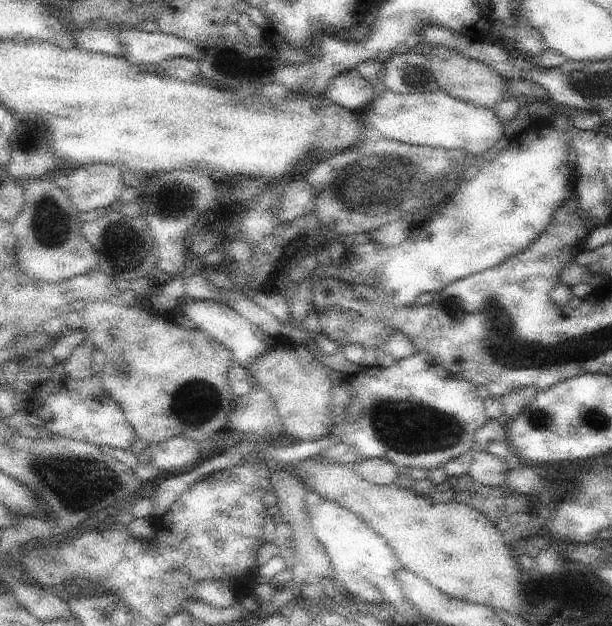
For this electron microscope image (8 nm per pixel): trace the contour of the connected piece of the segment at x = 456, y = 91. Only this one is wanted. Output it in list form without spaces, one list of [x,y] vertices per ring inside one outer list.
[[[433,47],[426,56],[430,59],[431,69],[438,81],[439,88],[458,100],[468,101],[479,107],[494,110],[504,98],[508,98],[512,94],[505,78],[483,62],[444,47]]]

